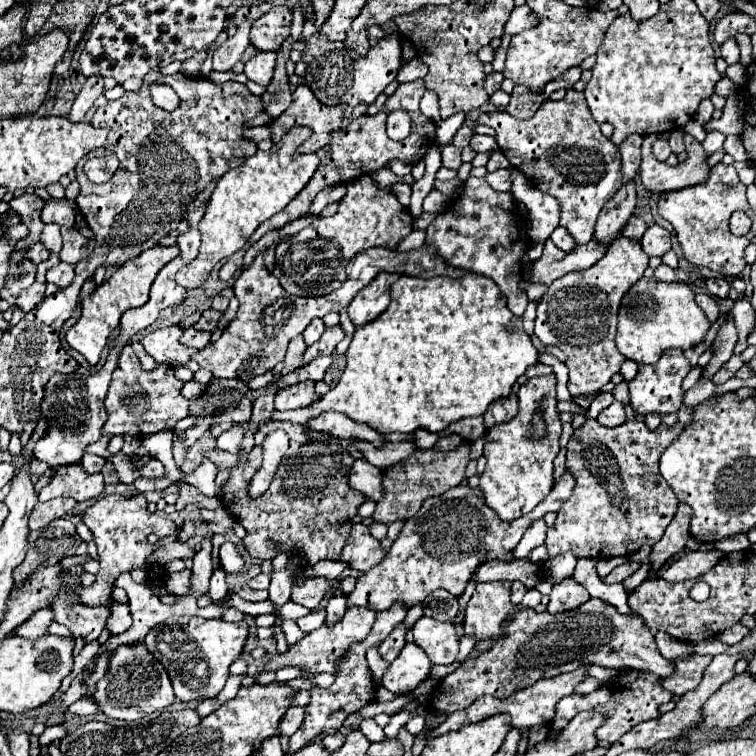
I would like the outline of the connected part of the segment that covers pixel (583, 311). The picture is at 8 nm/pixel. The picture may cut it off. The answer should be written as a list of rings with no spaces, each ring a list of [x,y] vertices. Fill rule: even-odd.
[[[617,237],[603,259],[599,259],[593,267],[585,271],[575,271],[559,277],[553,281],[547,289],[547,293],[541,297],[537,307],[537,319],[535,319],[535,335],[545,345],[557,345],[567,355],[567,369],[569,369],[569,393],[573,397],[591,397],[595,395],[603,385],[611,381],[611,377],[621,369],[625,357],[615,347],[615,331],[617,331],[617,311],[621,305],[623,295],[643,277],[643,271],[649,265],[649,255],[643,253],[641,245],[627,237]]]

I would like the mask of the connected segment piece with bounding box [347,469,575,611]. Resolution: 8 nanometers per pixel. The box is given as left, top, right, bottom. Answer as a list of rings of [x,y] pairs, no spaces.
[[[565,469],[563,477],[553,485],[545,501],[541,501],[531,513],[509,523],[499,521],[499,515],[483,503],[483,491],[479,487],[471,489],[467,483],[457,485],[439,497],[429,497],[423,501],[417,515],[405,521],[399,537],[385,553],[381,565],[375,565],[367,573],[359,575],[357,587],[347,597],[347,605],[385,611],[395,601],[403,601],[403,605],[411,609],[413,605],[423,603],[423,599],[439,587],[459,597],[461,587],[467,585],[483,559],[513,561],[513,549],[533,519],[541,519],[549,511],[559,511],[561,505],[571,497],[573,489],[575,479]]]

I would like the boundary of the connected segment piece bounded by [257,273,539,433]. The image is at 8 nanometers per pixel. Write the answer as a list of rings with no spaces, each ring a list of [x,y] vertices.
[[[465,273],[459,279],[421,279],[403,275],[391,287],[391,303],[385,313],[355,329],[353,341],[347,349],[347,367],[339,383],[312,406],[275,410],[269,419],[257,423],[257,429],[271,421],[305,425],[323,411],[339,411],[353,421],[367,423],[379,433],[413,433],[415,429],[437,433],[463,417],[483,415],[489,403],[507,397],[517,377],[521,377],[529,365],[537,363],[537,357],[539,353],[533,347],[531,337],[523,331],[521,317],[515,317],[515,313],[507,309],[507,299],[489,277],[477,273]]]

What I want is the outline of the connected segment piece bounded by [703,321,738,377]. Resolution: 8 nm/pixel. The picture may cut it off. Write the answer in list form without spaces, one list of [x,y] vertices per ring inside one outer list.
[[[727,321],[727,325],[719,329],[717,339],[715,339],[715,343],[713,343],[713,357],[711,357],[709,365],[707,365],[705,371],[703,371],[705,377],[713,377],[713,375],[719,371],[719,367],[721,367],[725,361],[729,361],[729,357],[733,355],[733,347],[735,347],[735,341],[737,341],[737,339],[737,331],[735,331],[733,323]]]

